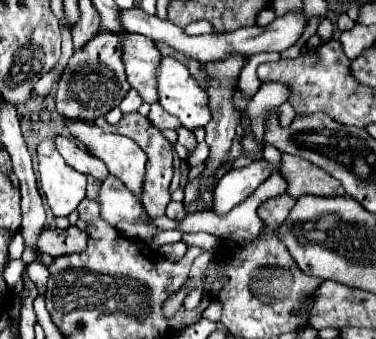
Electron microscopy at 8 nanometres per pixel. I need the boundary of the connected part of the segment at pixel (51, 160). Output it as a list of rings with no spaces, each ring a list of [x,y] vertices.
[[[52,140],[38,146],[40,184],[54,216],[70,216],[86,196],[86,176],[70,168]]]

